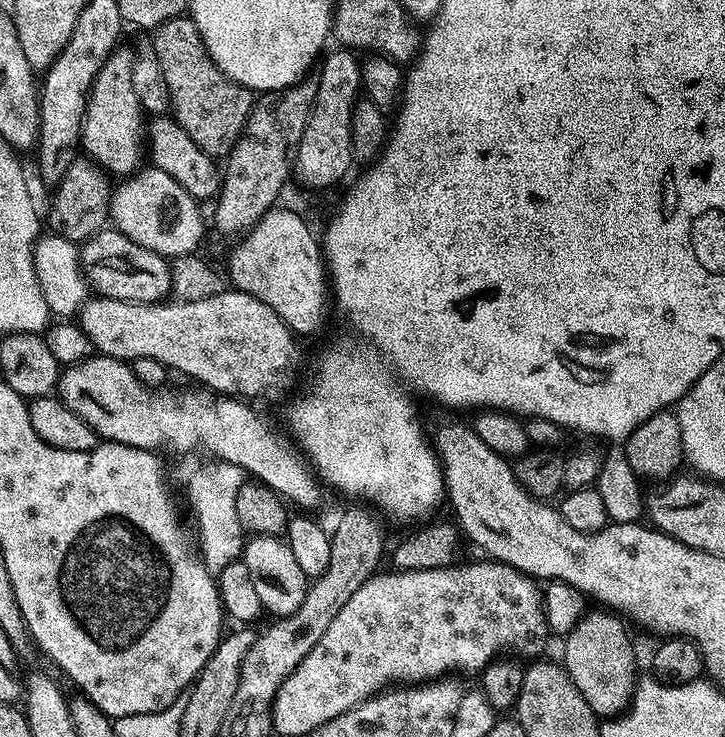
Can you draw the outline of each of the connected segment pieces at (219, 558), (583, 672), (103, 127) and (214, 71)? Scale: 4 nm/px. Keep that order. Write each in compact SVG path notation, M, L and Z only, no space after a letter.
M224 461L212 464L196 471L188 482L188 496L196 514L200 548L198 552L204 567L214 578L218 578L230 564L239 561L243 555L246 534L238 519L237 494L246 482L244 468Z
M585 611L578 626L563 637L562 663L570 674L570 682L578 686L578 694L586 698L590 710L594 710L600 718L616 718L628 711L632 694L636 691L636 648L628 637L629 625L617 613L596 611L600 612Z
M120 46L104 63L88 95L84 129L80 135L83 151L88 151L85 153L91 159L112 174L131 174L137 171L140 156L142 160L142 109L138 94L134 94L132 57L129 49L127 52Z
M181 14L162 22L151 33L150 39L154 46L154 54L158 54L158 62L161 66L161 77L166 78L166 90L168 91L168 103L172 119L198 142L201 150L207 156L213 158L227 157L228 152L238 142L240 135L244 133L244 127L248 121L248 115L252 113L254 93L250 88L244 88L235 84L210 58L202 38L198 34L198 26L193 22L191 15Z

